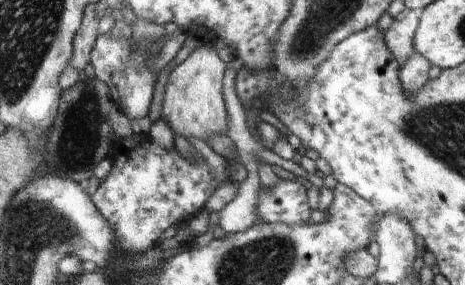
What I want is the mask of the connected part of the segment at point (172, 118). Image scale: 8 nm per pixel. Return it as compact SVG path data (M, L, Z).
M213 41L210 45L202 45L195 49L188 58L175 66L169 74L168 81L165 85L165 95L163 100L163 109L161 118L165 119L174 130L175 134L181 134L187 140L190 136L206 140L206 138L219 134L221 137L227 132L227 111L225 109L225 101L221 92L223 86L223 75L226 68L226 62L220 57Z

